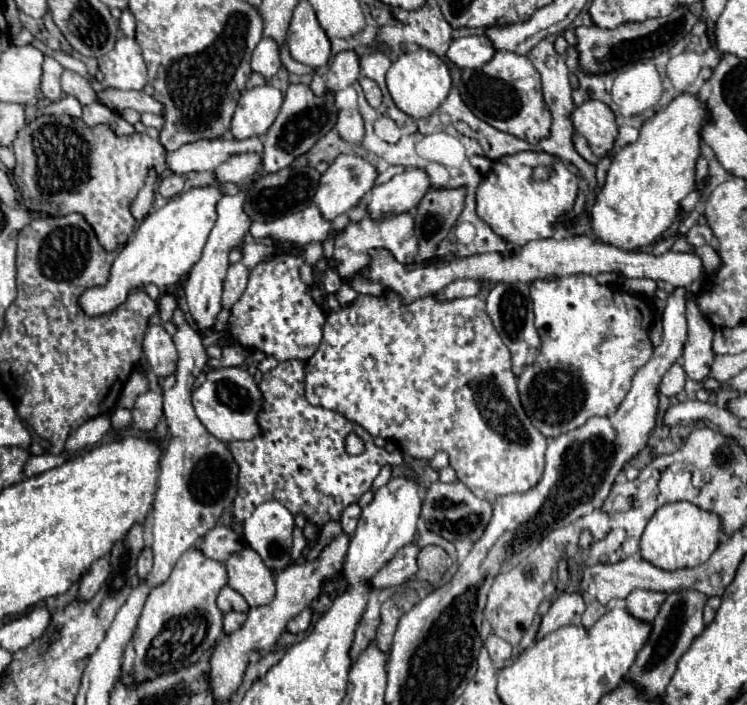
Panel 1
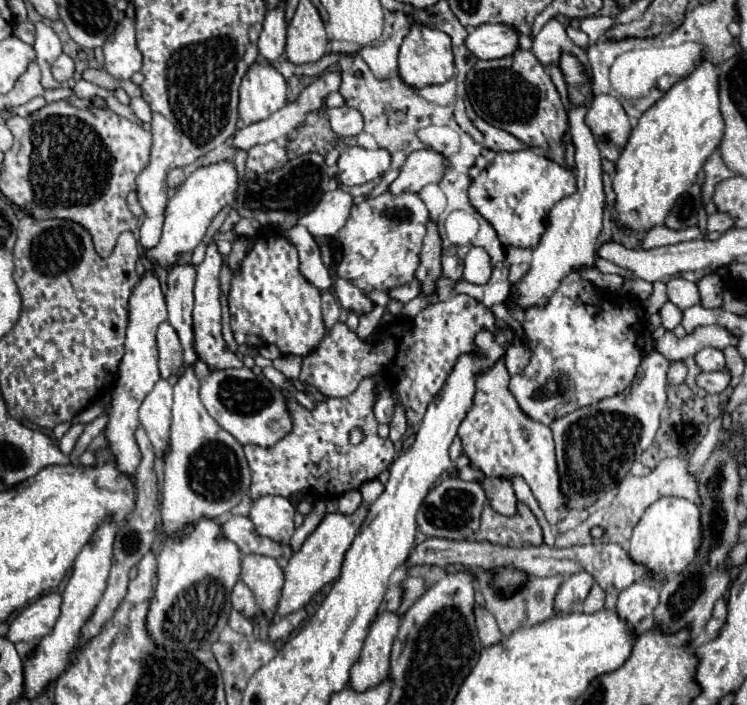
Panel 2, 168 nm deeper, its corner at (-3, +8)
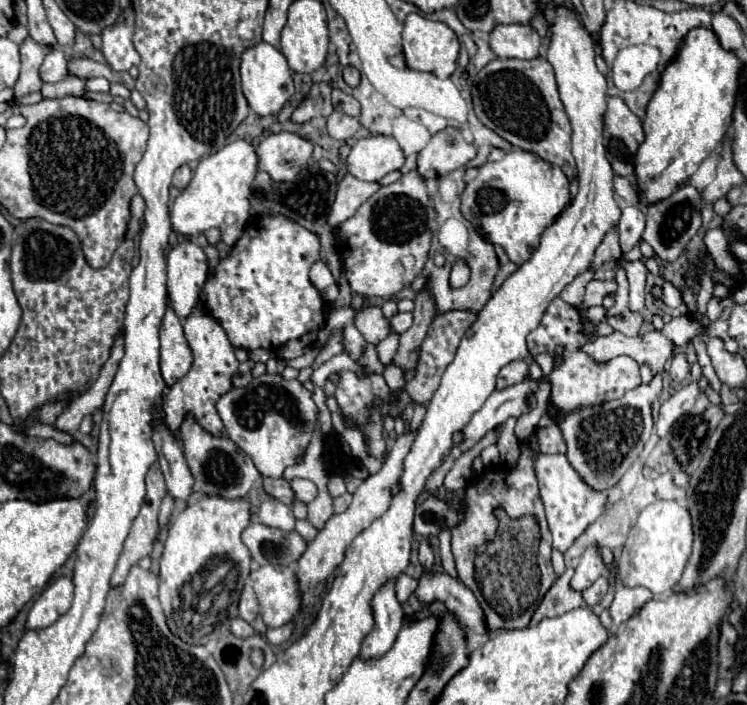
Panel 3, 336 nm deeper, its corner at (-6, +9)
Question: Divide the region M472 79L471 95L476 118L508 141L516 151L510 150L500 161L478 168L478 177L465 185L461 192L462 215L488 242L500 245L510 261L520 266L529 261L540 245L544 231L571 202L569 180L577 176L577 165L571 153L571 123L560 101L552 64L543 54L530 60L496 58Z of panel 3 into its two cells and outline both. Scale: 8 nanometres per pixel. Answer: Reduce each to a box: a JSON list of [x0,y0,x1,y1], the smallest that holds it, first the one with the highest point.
[[472,54,577,180],[461,150,570,265]]

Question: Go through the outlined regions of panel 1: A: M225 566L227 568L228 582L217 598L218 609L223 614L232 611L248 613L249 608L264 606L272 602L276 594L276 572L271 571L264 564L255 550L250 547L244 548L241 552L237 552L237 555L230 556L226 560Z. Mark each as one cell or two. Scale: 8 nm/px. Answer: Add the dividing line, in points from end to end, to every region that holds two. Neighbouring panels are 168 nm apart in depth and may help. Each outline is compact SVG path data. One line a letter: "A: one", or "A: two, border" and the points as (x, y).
A: two, border (227, 585), (235, 589), (251, 607)

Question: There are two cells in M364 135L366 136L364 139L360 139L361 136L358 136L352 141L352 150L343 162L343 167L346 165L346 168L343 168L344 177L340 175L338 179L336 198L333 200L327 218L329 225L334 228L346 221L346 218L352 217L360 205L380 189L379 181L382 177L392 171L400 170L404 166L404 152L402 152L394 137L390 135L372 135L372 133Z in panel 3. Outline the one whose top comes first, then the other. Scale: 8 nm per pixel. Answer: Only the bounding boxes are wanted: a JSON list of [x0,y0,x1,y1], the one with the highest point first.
[[343,133,405,182],[327,171,381,228]]

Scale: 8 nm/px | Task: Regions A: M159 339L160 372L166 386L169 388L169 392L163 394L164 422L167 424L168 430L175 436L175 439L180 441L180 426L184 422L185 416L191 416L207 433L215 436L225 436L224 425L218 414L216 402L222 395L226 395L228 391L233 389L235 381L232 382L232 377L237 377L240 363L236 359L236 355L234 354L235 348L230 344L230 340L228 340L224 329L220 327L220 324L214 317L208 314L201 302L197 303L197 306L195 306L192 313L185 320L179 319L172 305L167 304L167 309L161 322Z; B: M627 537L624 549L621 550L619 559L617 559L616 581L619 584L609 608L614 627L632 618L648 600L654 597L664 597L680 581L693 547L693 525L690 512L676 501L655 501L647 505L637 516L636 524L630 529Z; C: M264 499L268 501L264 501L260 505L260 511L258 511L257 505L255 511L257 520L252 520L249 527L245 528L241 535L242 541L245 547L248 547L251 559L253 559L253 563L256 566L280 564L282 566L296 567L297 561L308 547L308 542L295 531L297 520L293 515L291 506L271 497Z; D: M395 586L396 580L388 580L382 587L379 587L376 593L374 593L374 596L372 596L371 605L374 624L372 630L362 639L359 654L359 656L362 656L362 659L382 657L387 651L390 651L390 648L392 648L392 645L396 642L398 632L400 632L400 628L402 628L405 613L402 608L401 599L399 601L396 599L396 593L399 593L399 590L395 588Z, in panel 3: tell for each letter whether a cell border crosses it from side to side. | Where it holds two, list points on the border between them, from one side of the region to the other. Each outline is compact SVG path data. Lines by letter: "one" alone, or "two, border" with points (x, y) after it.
A: two, border (183, 320), (183, 334), (192, 352), (192, 362), (188, 370), (168, 387)
B: two, border (618, 584), (625, 586), (641, 585), (654, 596)
C: two, border (256, 520), (281, 530), (294, 530)
D: one

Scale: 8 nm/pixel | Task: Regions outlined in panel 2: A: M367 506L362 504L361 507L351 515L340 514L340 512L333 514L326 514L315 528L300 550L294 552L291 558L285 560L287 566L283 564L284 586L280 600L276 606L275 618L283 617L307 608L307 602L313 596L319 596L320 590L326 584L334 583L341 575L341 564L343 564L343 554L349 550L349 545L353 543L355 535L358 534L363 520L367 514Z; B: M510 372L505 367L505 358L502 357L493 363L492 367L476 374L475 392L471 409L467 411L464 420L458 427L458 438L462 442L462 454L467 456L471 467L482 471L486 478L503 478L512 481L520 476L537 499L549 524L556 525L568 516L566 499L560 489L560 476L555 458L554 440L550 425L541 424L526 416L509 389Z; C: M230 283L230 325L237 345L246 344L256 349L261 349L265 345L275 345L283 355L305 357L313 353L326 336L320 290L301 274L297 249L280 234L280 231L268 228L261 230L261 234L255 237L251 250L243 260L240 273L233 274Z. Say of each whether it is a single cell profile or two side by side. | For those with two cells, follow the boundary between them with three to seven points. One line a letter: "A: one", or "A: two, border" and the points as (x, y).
A: one
B: one
C: one

